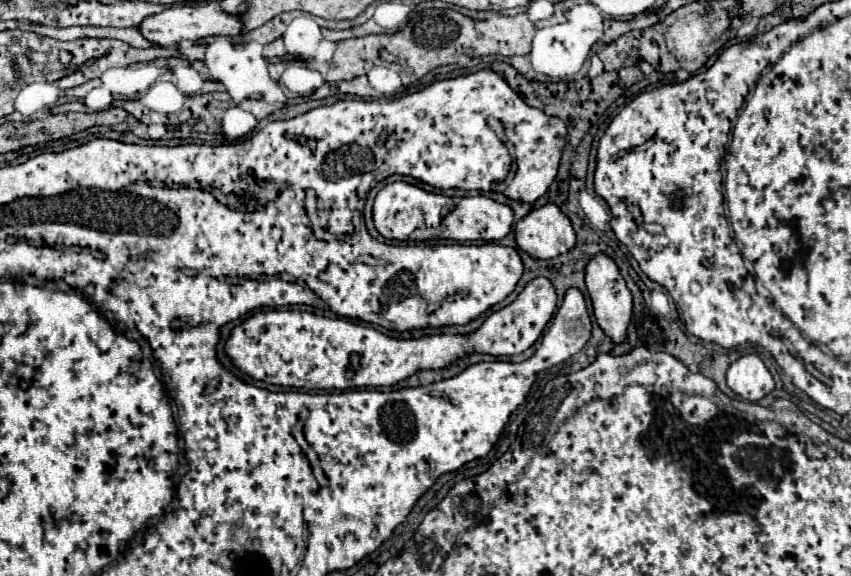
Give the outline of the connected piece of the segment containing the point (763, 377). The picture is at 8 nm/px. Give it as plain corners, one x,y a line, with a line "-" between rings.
756,354
738,358
728,368
728,386
748,402
758,402
774,390
774,378

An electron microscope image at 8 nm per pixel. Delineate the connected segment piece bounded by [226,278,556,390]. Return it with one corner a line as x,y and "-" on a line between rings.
536,278
532,280
518,298
504,306
502,310
492,312
482,326
466,336
460,334
434,334
420,338
390,338
370,326
352,324
340,318
314,316
310,312
300,310
268,310
258,312
244,320
240,326
232,330
230,340
226,342
226,352
234,360
234,364
256,380
264,380
268,384
306,388
306,390
348,390
362,386
394,386
406,378
410,378
418,370
440,370
448,368
452,362
460,360
466,354
490,354
490,356
512,356
528,350
544,332
548,320
556,312
556,290
550,280

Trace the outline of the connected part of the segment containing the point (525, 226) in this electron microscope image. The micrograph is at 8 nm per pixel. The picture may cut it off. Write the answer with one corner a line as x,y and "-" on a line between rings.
548,202
516,224
516,242
534,258
556,258
574,248
576,234
570,218

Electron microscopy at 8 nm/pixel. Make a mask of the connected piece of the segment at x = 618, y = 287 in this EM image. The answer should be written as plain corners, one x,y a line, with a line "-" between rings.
602,252
592,256
592,260
586,266
586,290
590,294
598,326
614,344
622,344
626,340
628,326
632,320
632,292
628,290
626,280
620,274
620,268
610,256

